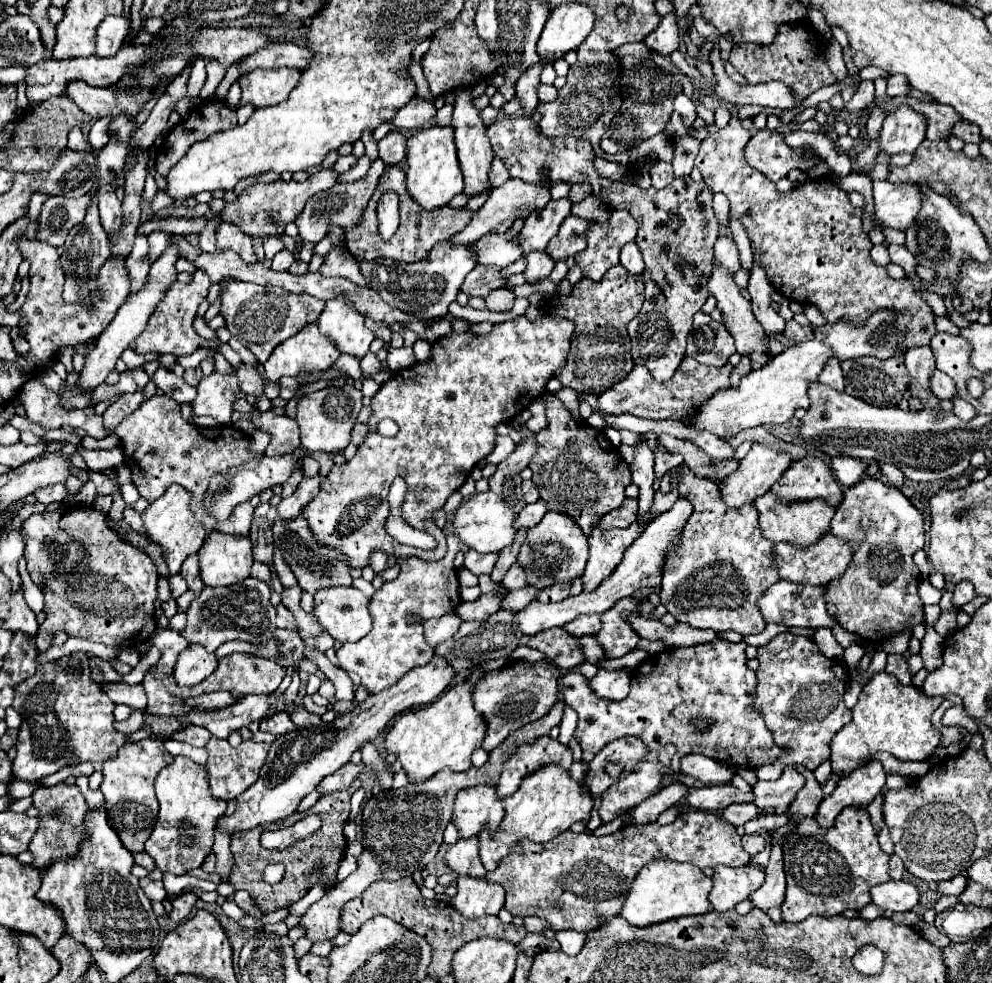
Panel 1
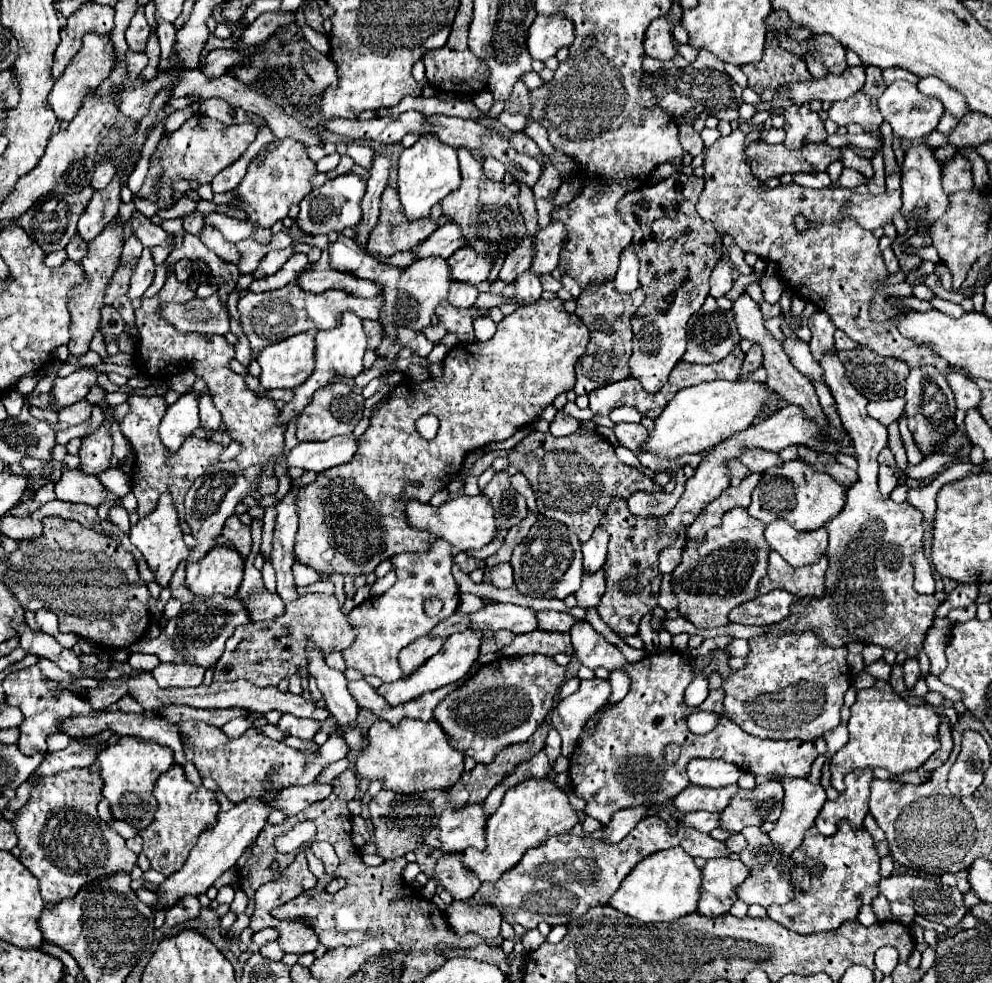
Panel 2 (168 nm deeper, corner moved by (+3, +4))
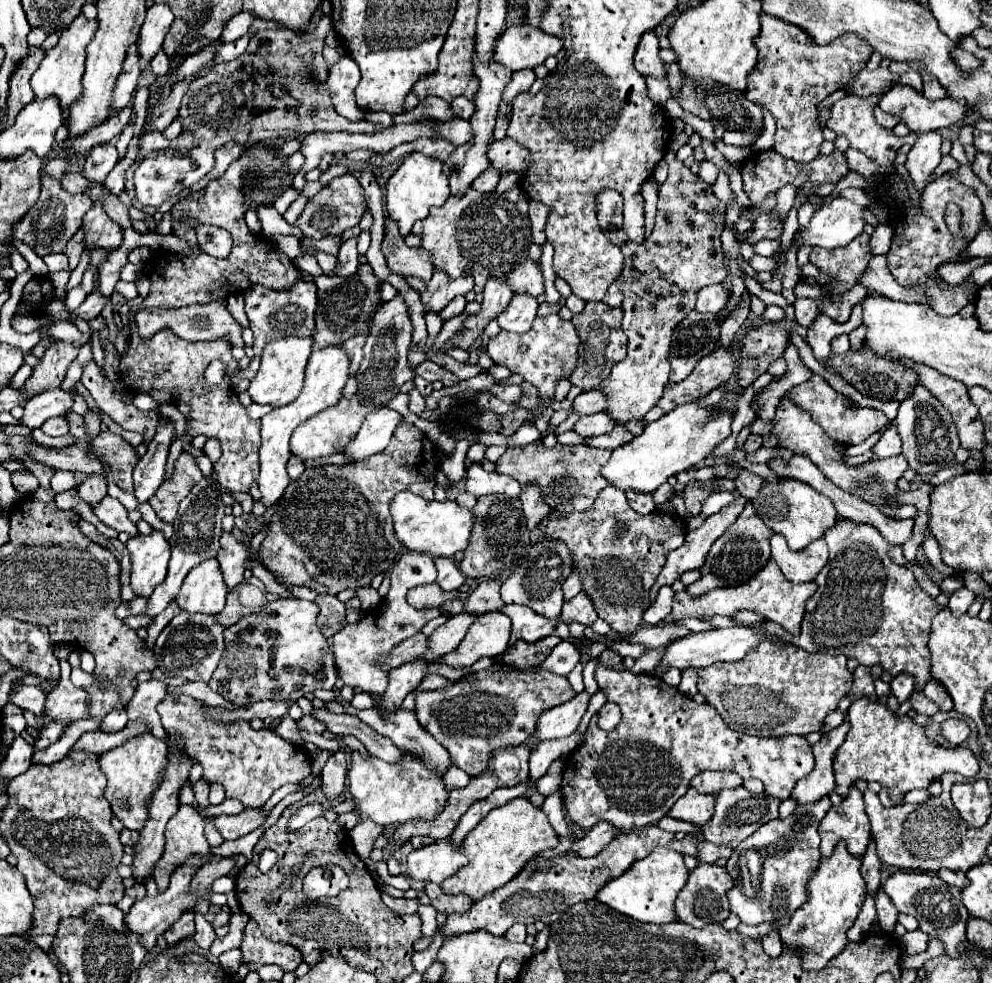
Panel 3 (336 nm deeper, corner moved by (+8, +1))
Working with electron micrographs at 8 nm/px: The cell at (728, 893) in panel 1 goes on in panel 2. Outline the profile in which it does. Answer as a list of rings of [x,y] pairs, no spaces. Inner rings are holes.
[[[715,858],[701,868],[701,896],[697,902],[697,912],[707,918],[721,916],[729,912],[737,900],[735,888],[747,878],[749,870],[741,860]]]

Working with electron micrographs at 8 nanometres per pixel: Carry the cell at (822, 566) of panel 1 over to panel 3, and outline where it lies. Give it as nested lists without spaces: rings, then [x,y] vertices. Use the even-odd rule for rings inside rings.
[[[774,559],[766,563],[752,581],[746,581],[744,585],[738,585],[736,589],[714,589],[712,593],[706,593],[704,597],[688,597],[688,593],[674,593],[672,613],[666,617],[666,621],[684,619],[684,617],[710,617],[710,615],[734,615],[740,609],[752,609],[762,613],[766,619],[780,623],[788,633],[800,633],[800,621],[806,611],[806,601],[814,595],[816,583],[790,583],[786,577],[782,577],[780,567]]]

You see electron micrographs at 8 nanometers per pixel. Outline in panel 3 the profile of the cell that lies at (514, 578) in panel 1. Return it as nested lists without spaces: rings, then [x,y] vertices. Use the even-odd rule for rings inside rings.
[[[486,577],[486,579],[482,579],[482,583],[468,595],[464,611],[480,615],[480,613],[496,611],[496,609],[500,609],[500,605],[504,605],[504,601],[500,599],[500,579],[498,579],[498,577]]]

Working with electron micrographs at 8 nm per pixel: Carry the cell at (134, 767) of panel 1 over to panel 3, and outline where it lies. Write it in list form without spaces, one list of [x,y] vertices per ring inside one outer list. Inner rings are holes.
[[[144,733],[130,739],[126,745],[100,755],[98,765],[108,779],[106,799],[110,801],[114,815],[124,823],[126,829],[140,831],[148,821],[148,799],[152,799],[152,793],[166,775],[168,745],[164,745],[164,741],[156,739],[152,733]]]

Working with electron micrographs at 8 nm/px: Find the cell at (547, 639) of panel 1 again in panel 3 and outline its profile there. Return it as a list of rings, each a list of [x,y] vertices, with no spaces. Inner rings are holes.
[[[544,637],[536,643],[526,643],[522,639],[518,639],[514,645],[510,645],[502,655],[496,657],[496,661],[512,665],[516,669],[524,669],[524,667],[534,667],[544,663],[544,659],[550,655],[550,651],[560,643],[560,637]]]

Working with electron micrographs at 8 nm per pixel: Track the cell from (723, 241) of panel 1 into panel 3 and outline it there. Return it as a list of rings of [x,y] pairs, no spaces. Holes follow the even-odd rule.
[[[724,283],[708,285],[708,287],[700,289],[700,293],[698,293],[696,311],[700,311],[700,313],[718,313],[728,303],[728,297],[730,297],[730,293],[728,293],[728,287]]]

